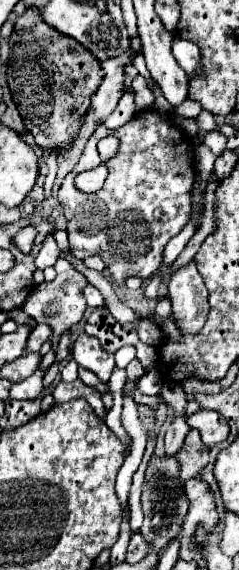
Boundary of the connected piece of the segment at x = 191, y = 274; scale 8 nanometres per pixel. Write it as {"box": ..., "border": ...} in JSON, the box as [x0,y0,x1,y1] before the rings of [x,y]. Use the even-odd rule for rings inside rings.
{"box":[169,261,209,335],"border":[[[193,261],[169,279],[169,299],[173,321],[181,333],[195,335],[203,329],[209,315],[207,289]]]}

